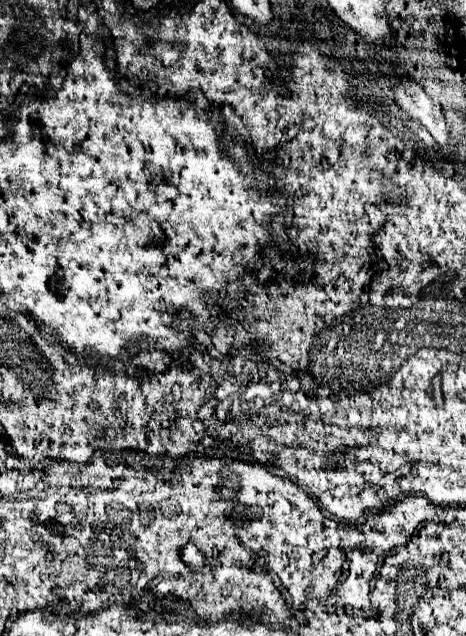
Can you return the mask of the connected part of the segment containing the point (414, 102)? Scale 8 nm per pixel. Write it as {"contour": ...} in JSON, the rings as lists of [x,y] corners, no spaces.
{"contour":[[[400,79],[400,83],[394,85],[392,91],[396,105],[410,117],[420,119],[430,131],[430,135],[436,139],[436,143],[440,147],[446,147],[450,139],[450,127],[442,113],[442,105],[430,99],[424,89],[418,83],[412,83],[410,79]]]}

